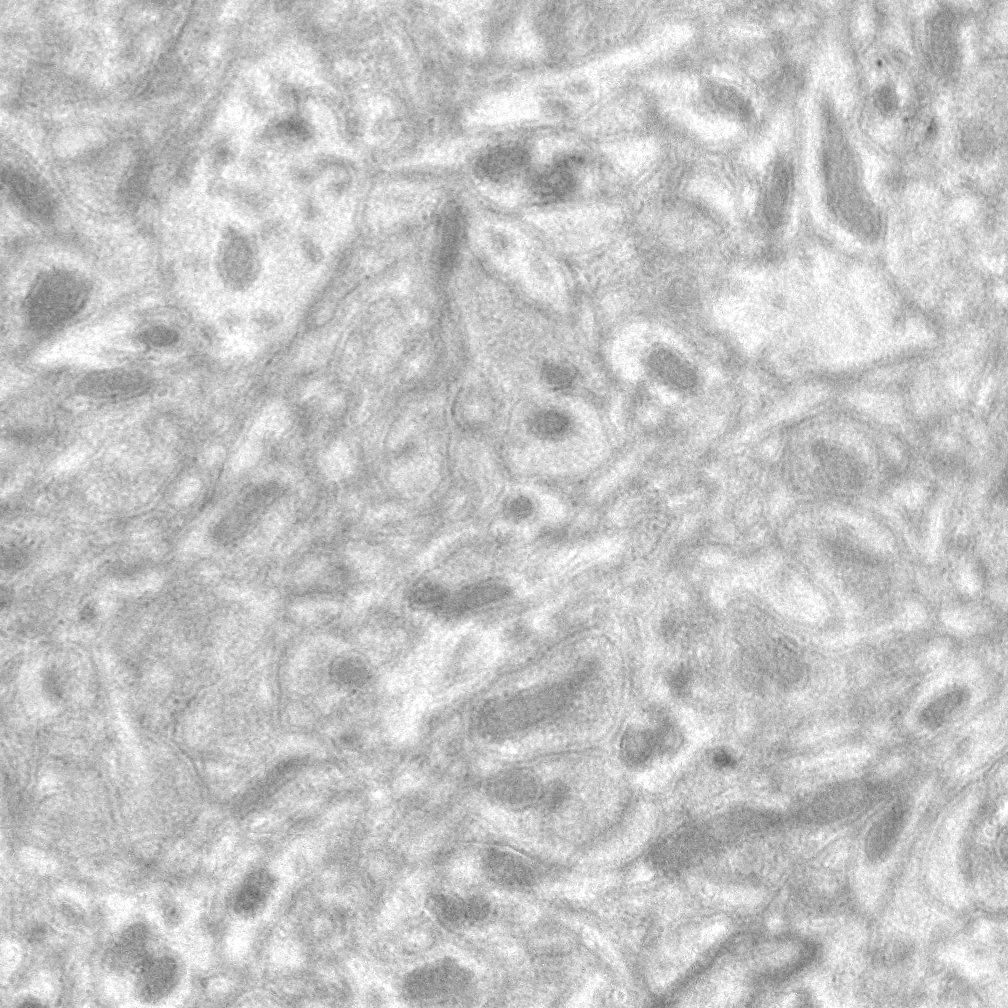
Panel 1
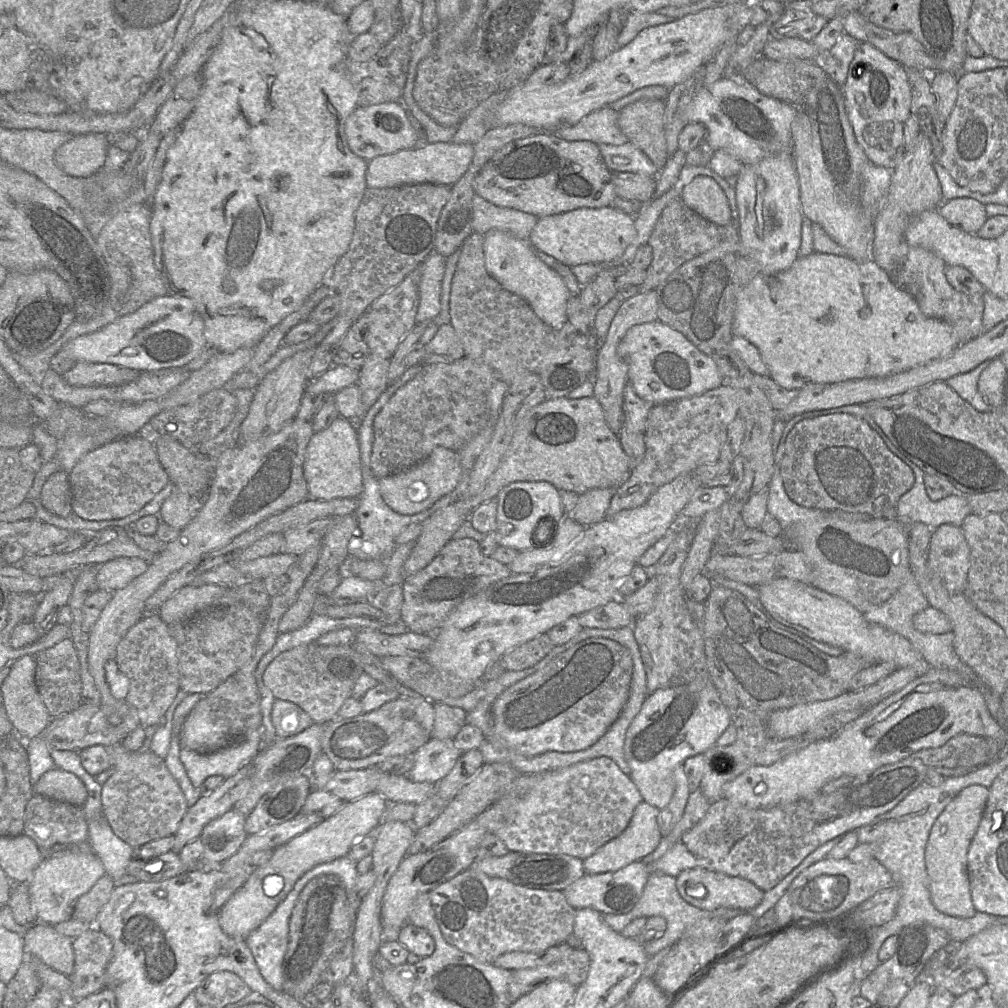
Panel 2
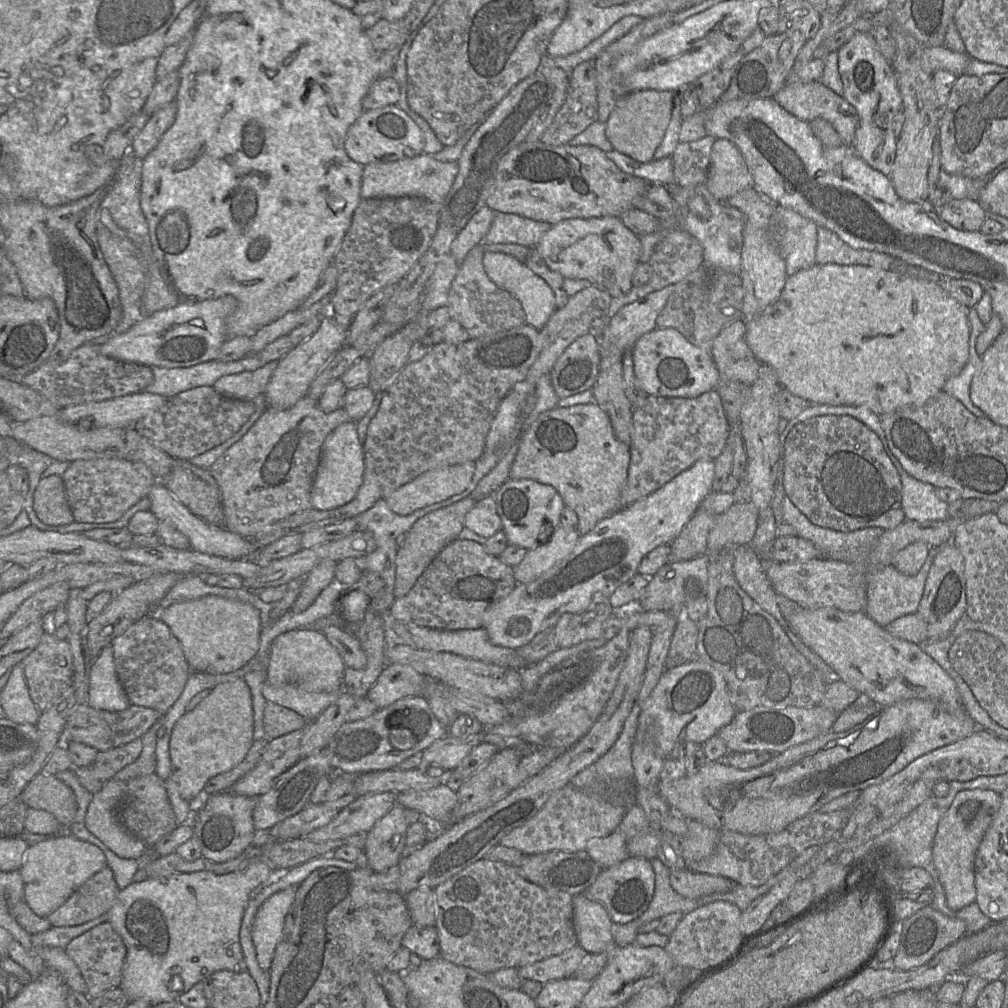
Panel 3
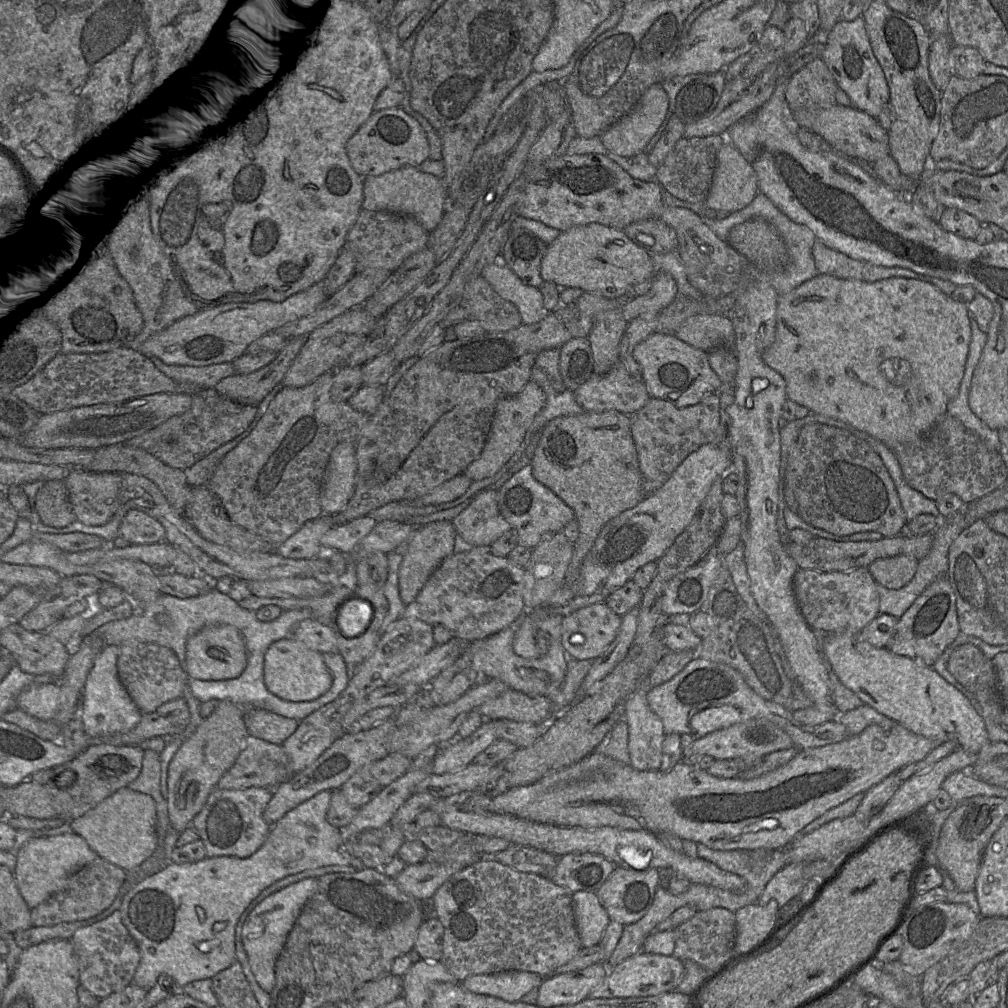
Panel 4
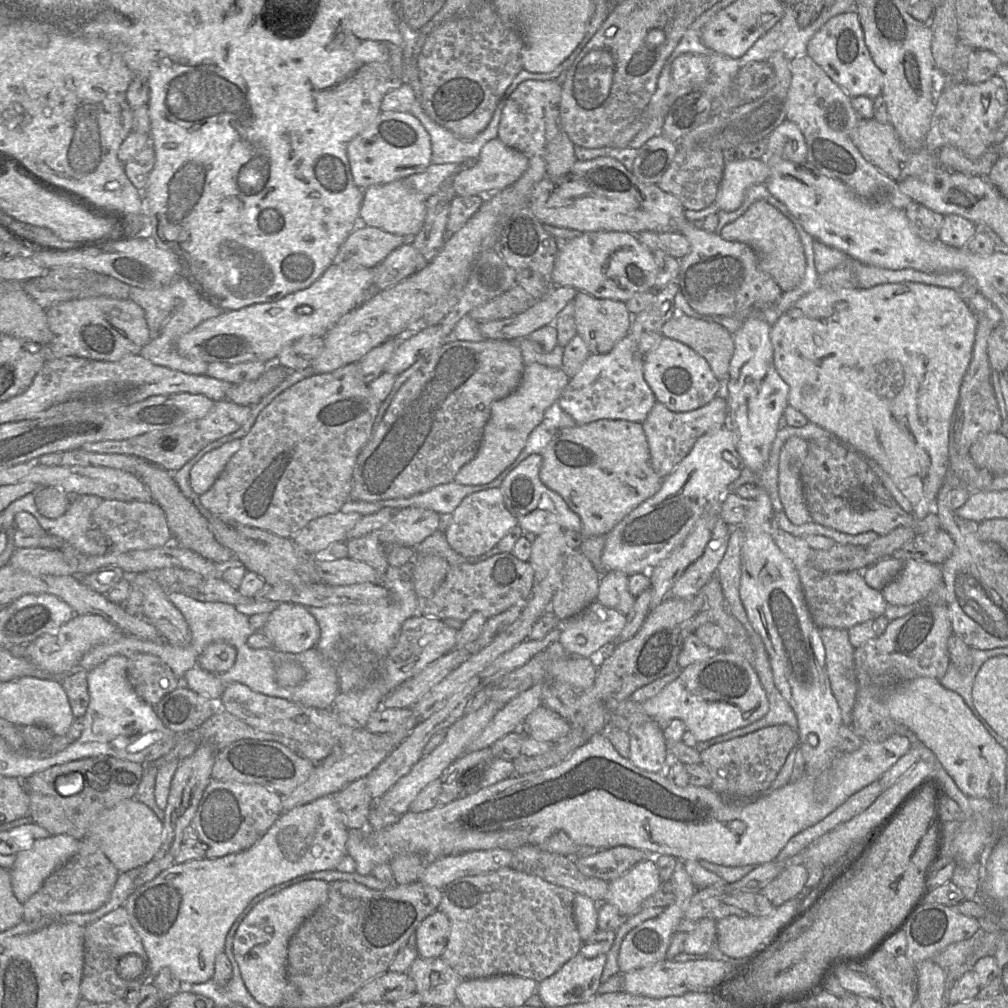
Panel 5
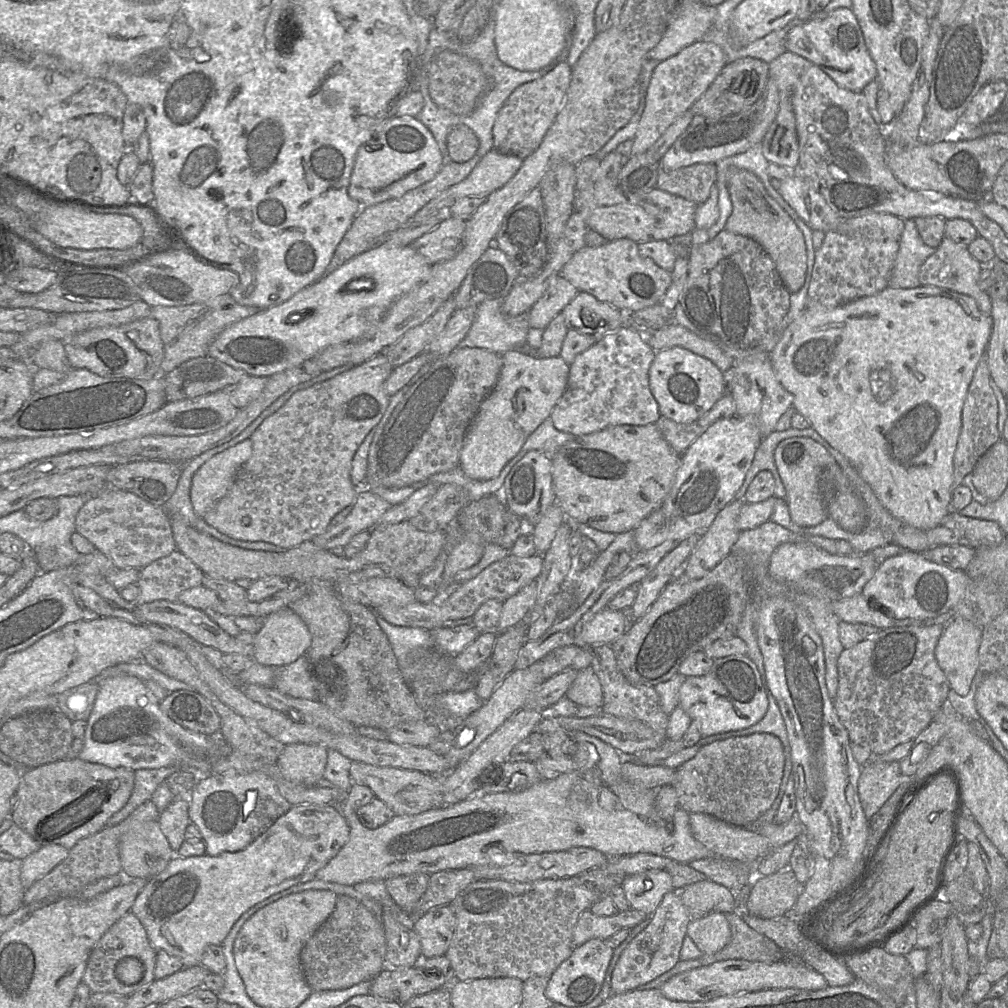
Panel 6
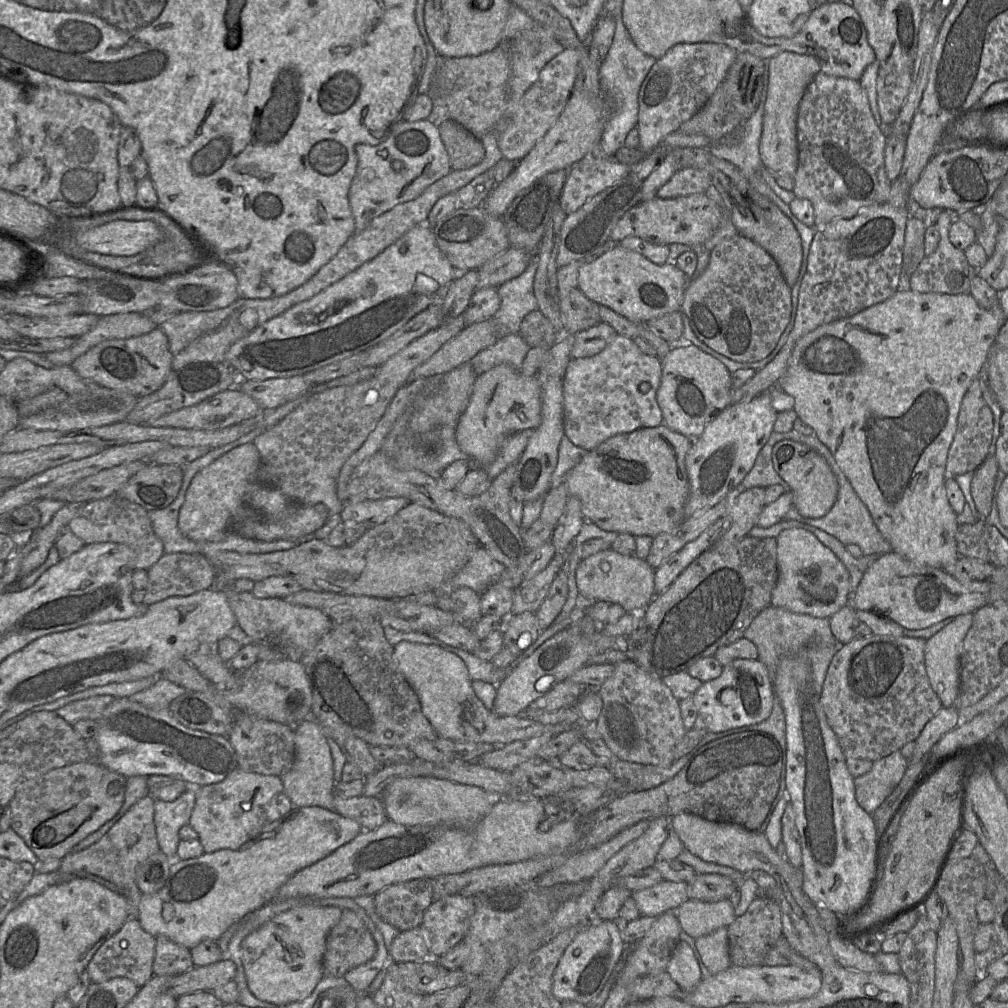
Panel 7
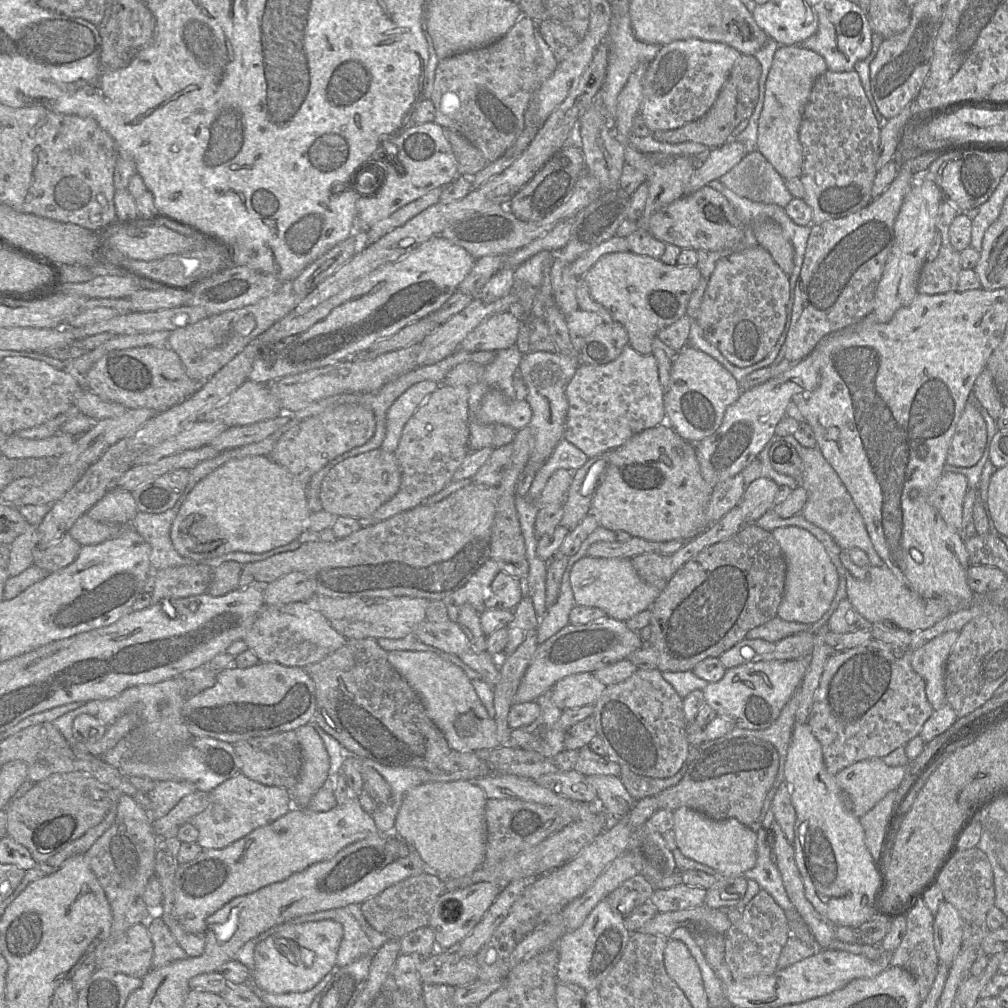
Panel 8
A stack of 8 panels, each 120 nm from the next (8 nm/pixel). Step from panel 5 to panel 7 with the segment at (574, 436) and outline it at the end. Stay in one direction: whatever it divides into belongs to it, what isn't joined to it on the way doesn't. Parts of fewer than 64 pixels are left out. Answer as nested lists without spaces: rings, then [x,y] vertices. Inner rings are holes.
[[[665,423],[614,435],[586,452],[565,475],[569,496],[580,500],[585,520],[602,530],[653,538],[660,533],[670,532],[685,519],[684,508],[689,495],[686,456],[692,443],[692,439],[669,428]]]

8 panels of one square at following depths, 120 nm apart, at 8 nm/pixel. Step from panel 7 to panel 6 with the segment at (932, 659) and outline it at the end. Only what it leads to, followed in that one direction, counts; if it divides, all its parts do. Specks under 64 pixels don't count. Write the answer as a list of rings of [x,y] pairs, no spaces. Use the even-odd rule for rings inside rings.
[[[953,617],[945,626],[935,648],[935,658],[944,672],[950,689],[958,695],[965,696],[979,666],[978,649],[982,629],[961,617]]]

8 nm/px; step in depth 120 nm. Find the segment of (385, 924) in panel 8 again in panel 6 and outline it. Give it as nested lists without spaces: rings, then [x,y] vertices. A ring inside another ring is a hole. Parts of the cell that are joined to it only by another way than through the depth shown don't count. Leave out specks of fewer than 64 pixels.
[[[426,873],[400,875],[386,880],[385,886],[395,903],[412,914],[427,889],[429,879],[430,874]]]

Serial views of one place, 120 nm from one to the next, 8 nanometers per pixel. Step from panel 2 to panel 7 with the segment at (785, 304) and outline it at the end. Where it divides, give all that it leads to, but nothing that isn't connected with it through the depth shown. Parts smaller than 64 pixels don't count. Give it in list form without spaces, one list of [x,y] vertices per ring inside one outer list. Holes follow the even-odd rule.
[[[897,290],[890,298],[859,313],[821,325],[801,337],[795,345],[786,373],[777,382],[778,387],[795,400],[798,418],[813,428],[815,435],[826,445],[854,491],[867,507],[875,525],[891,545],[892,551],[918,564],[950,570],[960,557],[956,546],[957,515],[946,496],[945,469],[952,444],[963,397],[974,379],[985,373],[990,347],[1005,323],[1006,317],[999,303],[992,309],[981,307],[970,294],[920,293]]]

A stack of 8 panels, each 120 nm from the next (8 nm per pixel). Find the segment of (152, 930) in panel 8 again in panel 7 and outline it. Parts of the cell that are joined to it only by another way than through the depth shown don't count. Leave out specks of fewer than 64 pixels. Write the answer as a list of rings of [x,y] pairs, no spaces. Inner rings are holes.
[[[165,936],[156,937],[153,975],[176,976],[194,967],[190,949]]]

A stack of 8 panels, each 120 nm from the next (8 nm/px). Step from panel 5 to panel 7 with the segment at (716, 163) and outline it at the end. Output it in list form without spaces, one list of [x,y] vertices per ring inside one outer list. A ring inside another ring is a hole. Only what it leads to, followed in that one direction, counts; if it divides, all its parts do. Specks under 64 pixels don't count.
[[[686,167],[676,171],[658,189],[655,196],[662,199],[669,199],[696,193],[705,193],[711,184],[711,176],[708,172]]]

